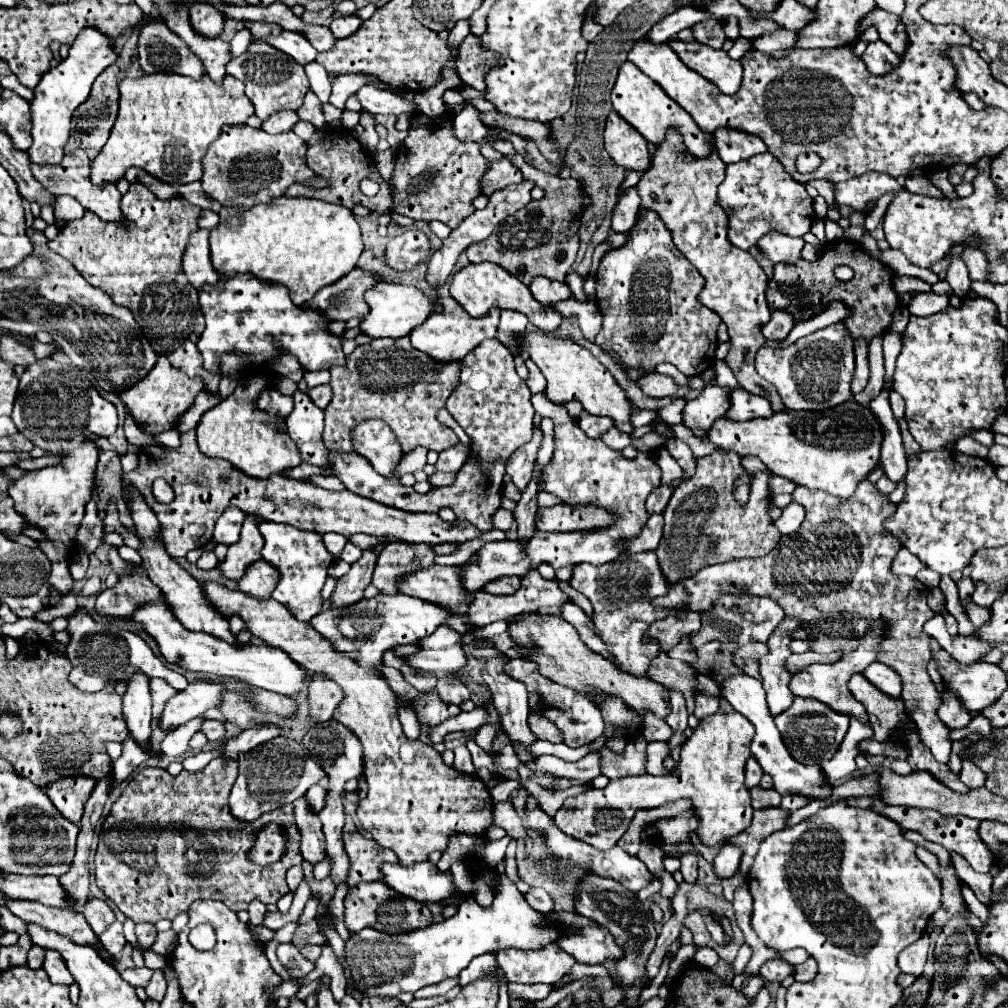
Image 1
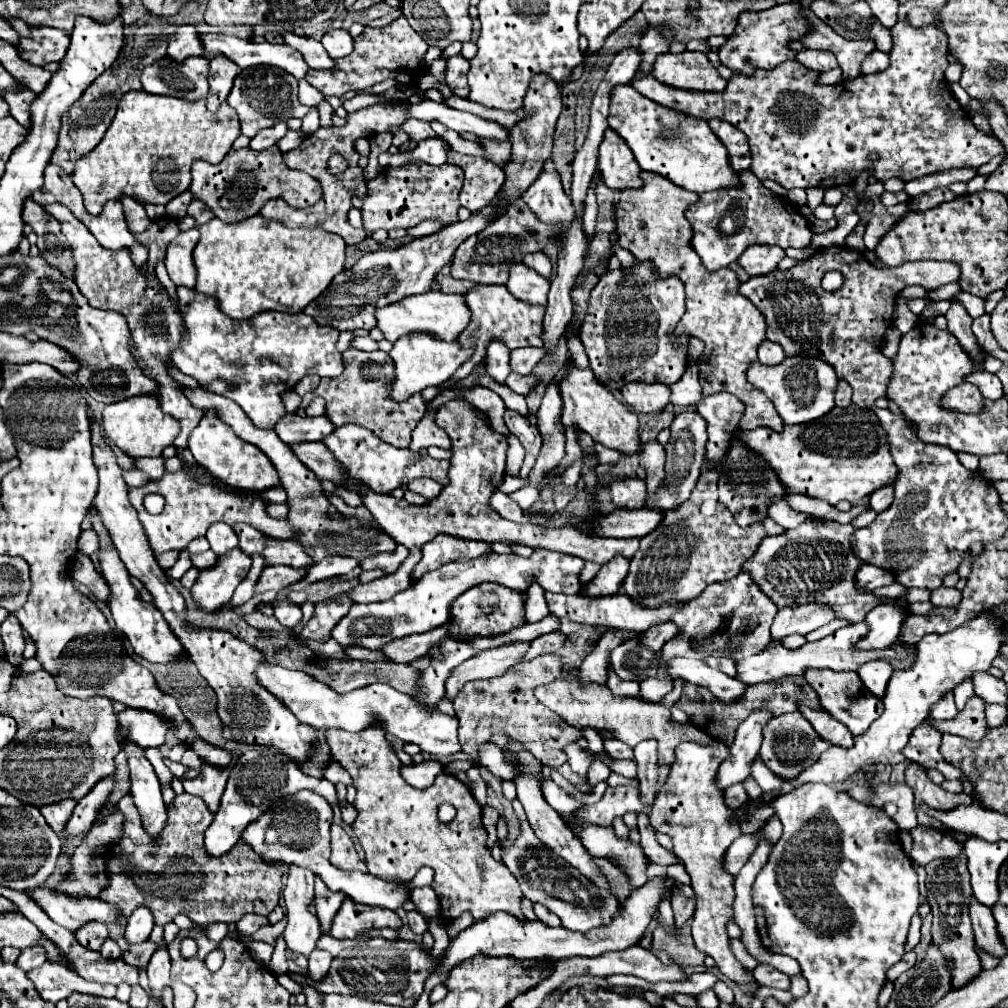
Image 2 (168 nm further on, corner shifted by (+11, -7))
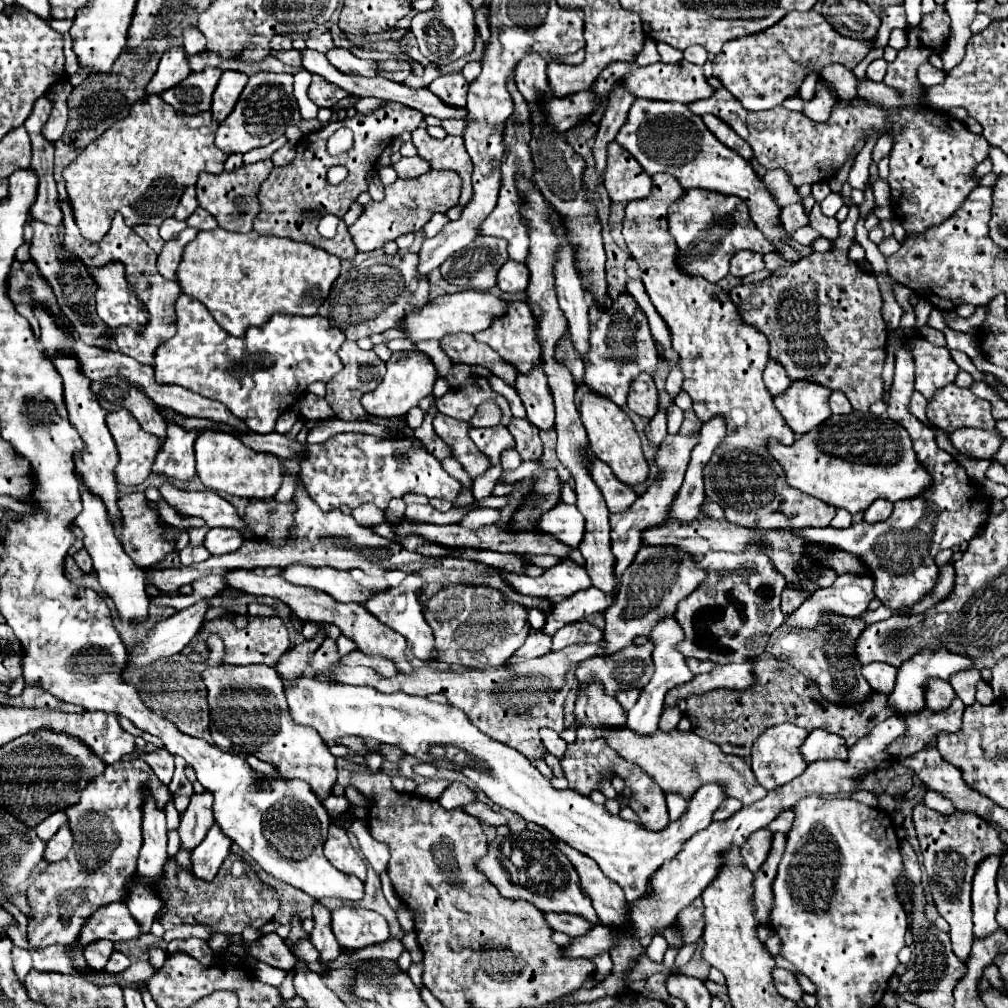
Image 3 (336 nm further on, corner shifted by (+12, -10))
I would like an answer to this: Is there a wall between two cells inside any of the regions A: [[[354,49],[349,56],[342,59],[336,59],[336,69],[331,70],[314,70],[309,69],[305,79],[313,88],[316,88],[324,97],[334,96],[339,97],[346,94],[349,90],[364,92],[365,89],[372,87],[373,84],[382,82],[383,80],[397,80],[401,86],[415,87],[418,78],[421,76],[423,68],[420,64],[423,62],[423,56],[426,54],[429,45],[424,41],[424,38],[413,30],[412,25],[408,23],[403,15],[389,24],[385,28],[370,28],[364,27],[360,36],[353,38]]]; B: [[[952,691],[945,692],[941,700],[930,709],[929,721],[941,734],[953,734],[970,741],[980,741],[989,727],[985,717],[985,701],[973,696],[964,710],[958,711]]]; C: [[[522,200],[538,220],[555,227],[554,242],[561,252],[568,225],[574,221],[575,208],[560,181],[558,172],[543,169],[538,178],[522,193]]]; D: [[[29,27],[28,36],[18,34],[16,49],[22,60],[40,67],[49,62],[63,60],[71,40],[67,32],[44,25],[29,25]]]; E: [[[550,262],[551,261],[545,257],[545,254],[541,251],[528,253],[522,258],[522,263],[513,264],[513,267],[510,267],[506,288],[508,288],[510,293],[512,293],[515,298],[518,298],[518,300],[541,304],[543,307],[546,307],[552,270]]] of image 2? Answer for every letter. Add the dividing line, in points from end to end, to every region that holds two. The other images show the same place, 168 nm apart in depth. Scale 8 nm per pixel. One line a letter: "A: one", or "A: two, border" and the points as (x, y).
A: one
B: two, border (958, 711), (956, 715), (949, 719), (942, 720), (929, 717)
C: one
D: one
E: two, border (522, 263), (536, 272), (549, 280)

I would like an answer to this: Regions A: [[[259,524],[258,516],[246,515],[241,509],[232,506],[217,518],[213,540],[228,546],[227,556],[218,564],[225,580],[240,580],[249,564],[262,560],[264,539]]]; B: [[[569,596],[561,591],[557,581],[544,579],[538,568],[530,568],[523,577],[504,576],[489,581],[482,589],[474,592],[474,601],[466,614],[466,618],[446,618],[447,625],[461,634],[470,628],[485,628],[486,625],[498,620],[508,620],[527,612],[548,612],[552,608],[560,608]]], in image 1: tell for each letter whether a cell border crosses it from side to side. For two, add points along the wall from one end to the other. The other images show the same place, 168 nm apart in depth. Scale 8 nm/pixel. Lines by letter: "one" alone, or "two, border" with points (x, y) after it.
A: two, border (247, 515), (243, 519), (238, 539), (228, 546)
B: two, border (520, 578), (520, 584), (516, 591), (510, 594), (493, 594), (482, 590)

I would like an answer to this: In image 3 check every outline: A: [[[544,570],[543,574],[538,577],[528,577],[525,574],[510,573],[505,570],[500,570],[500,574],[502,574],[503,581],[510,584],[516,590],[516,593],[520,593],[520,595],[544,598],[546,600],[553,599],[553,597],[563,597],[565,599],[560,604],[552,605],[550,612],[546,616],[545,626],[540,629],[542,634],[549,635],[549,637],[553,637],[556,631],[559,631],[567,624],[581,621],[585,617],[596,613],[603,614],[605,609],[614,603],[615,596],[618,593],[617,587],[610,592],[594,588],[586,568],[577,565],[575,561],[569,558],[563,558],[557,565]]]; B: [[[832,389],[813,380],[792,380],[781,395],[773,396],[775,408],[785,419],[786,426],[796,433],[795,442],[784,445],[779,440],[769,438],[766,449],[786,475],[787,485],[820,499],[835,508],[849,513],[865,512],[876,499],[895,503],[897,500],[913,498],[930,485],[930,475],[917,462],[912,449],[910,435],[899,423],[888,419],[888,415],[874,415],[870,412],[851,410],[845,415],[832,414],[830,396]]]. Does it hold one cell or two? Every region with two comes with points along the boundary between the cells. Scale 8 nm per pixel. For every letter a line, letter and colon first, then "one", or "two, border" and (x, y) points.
A: two, border (592, 587), (585, 587), (565, 599)
B: two, border (831, 413), (821, 425), (796, 436)

